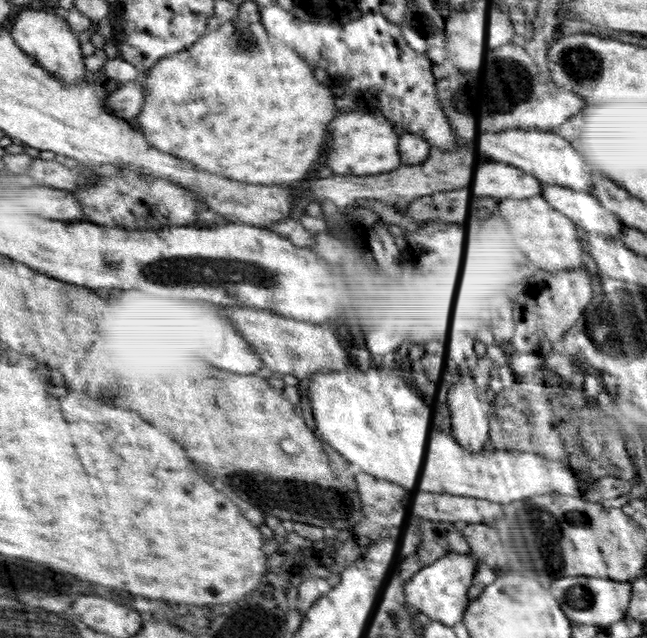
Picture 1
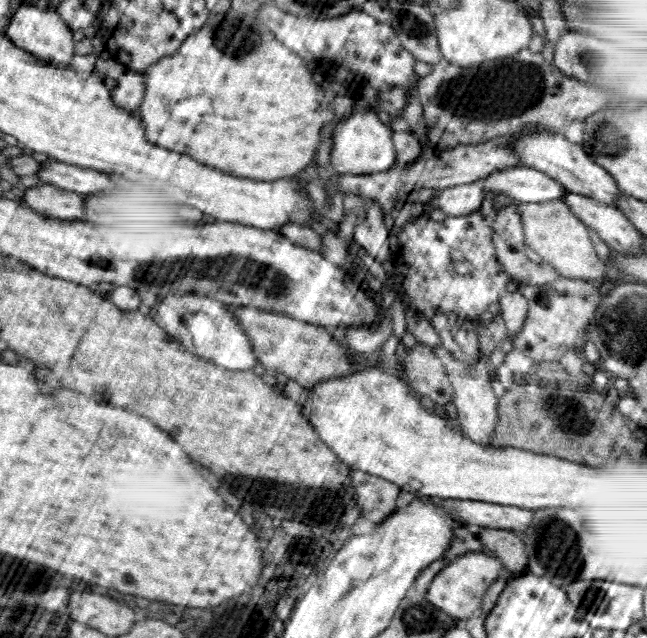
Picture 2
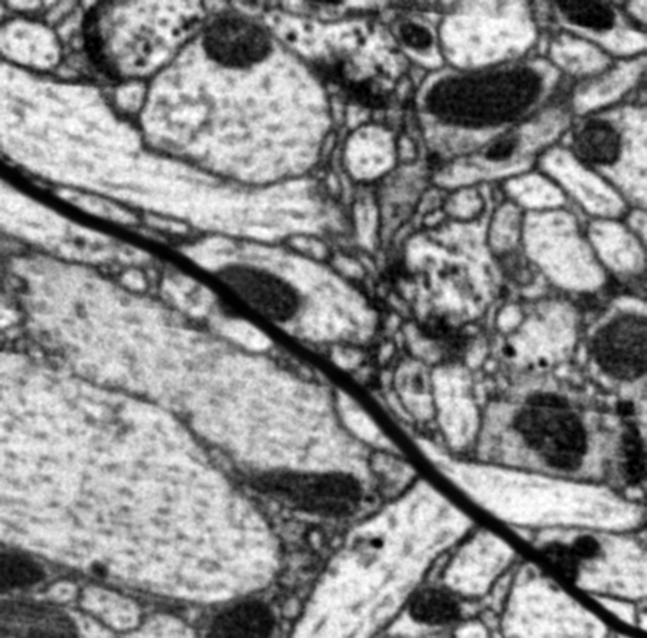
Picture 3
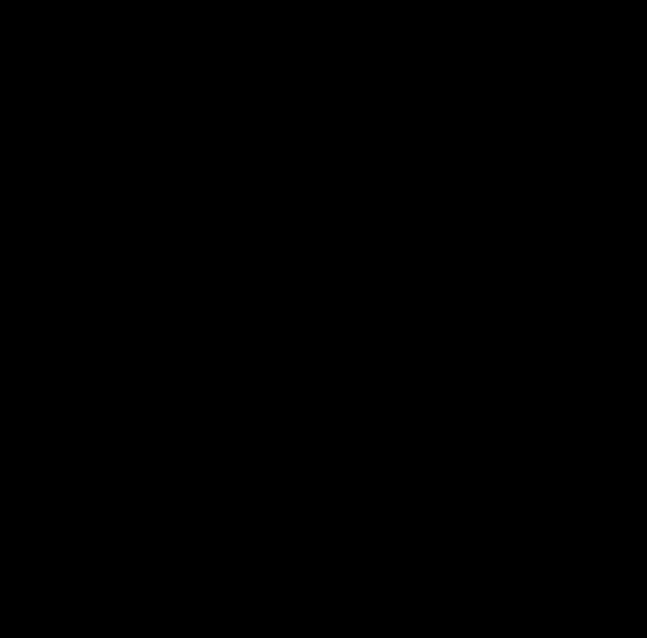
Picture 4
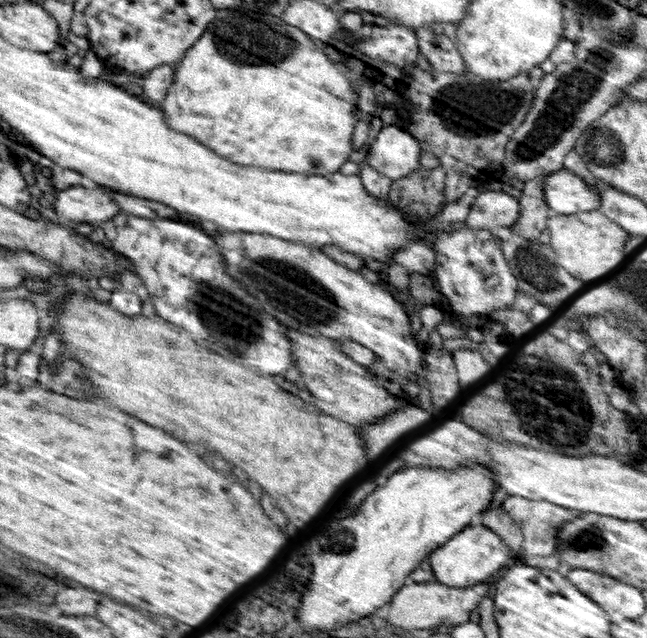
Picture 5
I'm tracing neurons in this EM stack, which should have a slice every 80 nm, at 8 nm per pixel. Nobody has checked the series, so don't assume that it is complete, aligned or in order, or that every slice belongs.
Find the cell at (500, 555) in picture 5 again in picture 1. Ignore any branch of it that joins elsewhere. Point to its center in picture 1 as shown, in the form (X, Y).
(442, 589)

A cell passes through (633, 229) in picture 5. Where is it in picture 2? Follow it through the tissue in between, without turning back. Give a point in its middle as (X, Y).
(568, 163)

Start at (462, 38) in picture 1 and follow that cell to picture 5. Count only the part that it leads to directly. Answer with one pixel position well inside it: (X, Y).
(516, 26)

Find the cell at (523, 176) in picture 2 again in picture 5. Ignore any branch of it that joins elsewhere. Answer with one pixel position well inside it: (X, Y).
(566, 193)

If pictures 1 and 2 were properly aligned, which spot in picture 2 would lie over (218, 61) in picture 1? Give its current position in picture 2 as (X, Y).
(207, 58)

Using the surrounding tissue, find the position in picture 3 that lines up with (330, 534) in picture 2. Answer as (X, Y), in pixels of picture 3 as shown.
(339, 521)

